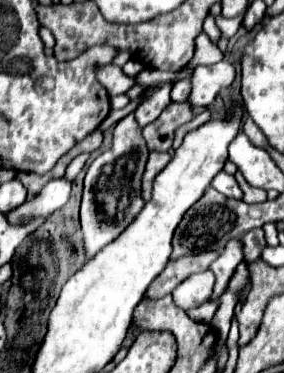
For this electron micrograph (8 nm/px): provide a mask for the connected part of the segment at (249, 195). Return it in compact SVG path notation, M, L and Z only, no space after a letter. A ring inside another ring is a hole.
M236 173L236 181L238 181L238 185L244 193L242 195L244 203L262 203L262 201L266 201L266 191L262 191L258 187L252 187L252 185L246 185L246 179L240 173Z

